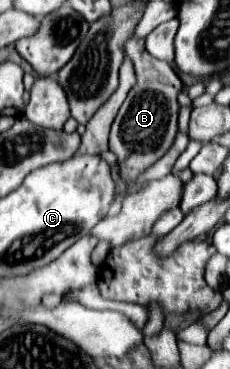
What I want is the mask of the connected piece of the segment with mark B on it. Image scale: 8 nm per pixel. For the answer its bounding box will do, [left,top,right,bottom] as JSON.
[110,36,184,184]

